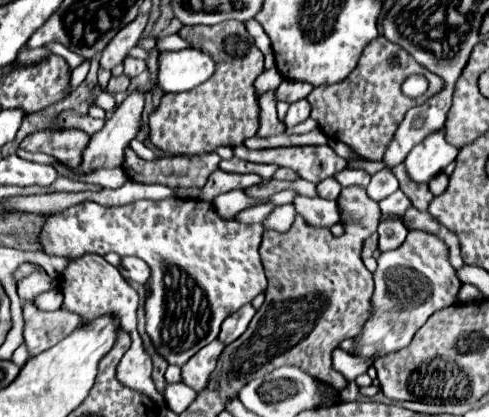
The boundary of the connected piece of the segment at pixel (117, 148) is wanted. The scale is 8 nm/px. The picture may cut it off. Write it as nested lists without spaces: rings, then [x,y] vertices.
[[[142,92],[130,94],[130,96],[116,108],[114,116],[112,116],[110,120],[106,120],[104,128],[102,128],[100,132],[96,132],[96,134],[90,138],[86,150],[82,152],[82,162],[80,162],[76,168],[66,166],[66,164],[58,162],[54,156],[48,156],[48,154],[32,154],[32,152],[26,152],[26,150],[18,150],[16,154],[18,154],[20,158],[34,160],[34,162],[40,162],[40,164],[46,162],[46,164],[50,164],[50,166],[62,166],[62,168],[66,168],[68,172],[80,174],[80,176],[86,176],[86,174],[90,174],[90,172],[94,172],[94,170],[100,170],[100,168],[116,168],[116,166],[120,166],[122,160],[124,160],[124,148],[126,148],[126,146],[130,144],[130,140],[136,138],[136,134],[138,134],[138,122],[140,122],[142,108],[144,108],[144,94],[142,94]]]

